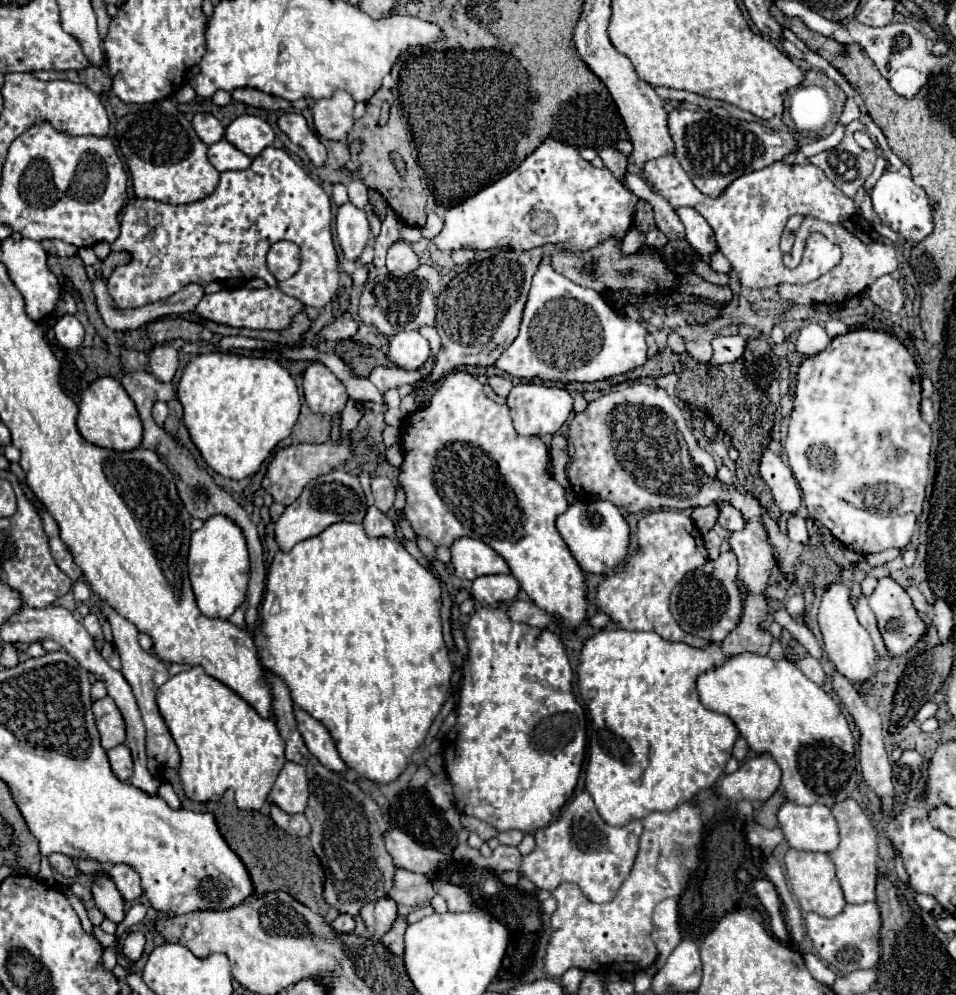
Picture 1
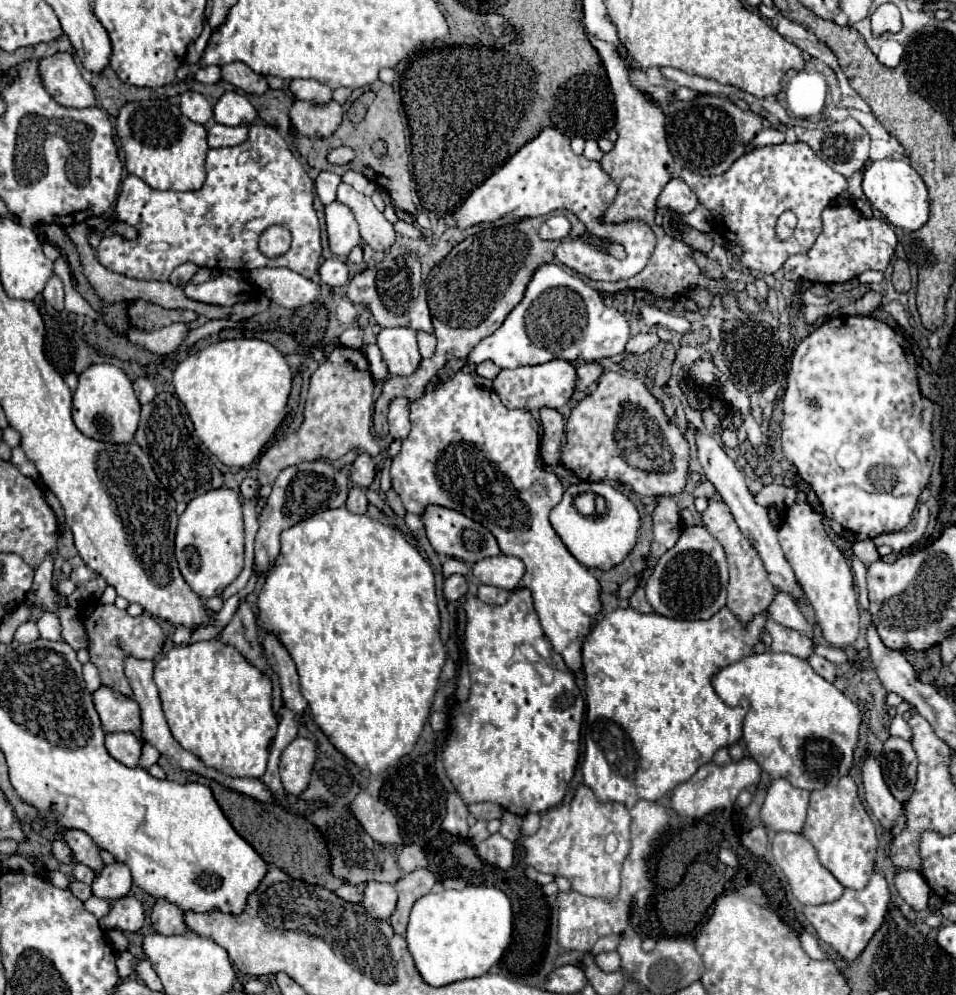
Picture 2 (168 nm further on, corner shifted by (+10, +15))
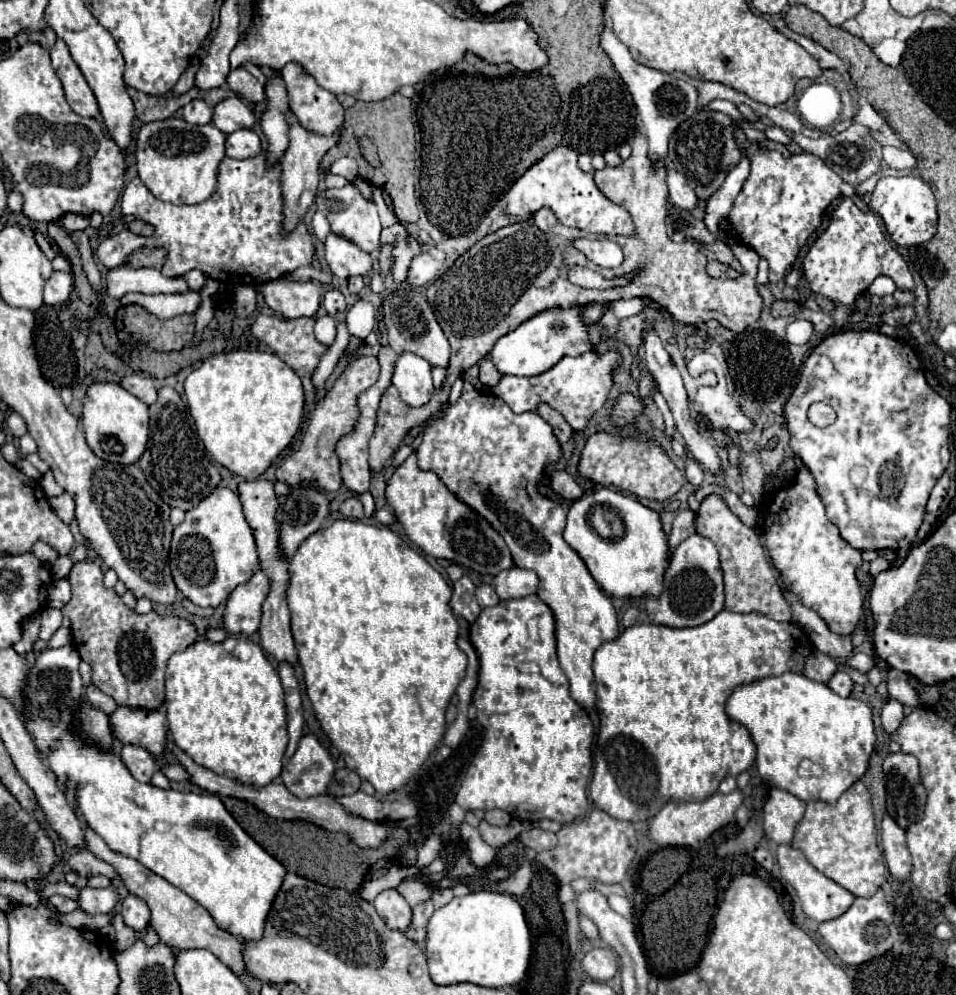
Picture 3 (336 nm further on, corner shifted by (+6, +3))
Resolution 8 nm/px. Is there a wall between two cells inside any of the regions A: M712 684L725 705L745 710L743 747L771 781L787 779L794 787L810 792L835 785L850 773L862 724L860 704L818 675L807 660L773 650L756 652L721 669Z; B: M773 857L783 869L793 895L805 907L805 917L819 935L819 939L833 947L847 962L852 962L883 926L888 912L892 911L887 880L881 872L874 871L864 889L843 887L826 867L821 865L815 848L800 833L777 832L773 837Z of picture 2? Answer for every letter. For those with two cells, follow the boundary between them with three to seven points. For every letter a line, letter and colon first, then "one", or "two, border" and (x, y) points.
A: one
B: two, border (846, 888), (835, 900), (823, 904), (807, 905)

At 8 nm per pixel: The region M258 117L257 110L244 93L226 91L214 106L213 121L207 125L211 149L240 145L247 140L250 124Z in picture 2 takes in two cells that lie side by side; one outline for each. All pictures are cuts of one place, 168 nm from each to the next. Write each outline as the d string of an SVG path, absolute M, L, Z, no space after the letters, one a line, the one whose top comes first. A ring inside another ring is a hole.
M237 89L223 93L214 106L213 121L220 125L250 125L257 117L255 106Z
M212 121L207 128L208 144L213 149L240 145L247 140L250 125L227 126Z

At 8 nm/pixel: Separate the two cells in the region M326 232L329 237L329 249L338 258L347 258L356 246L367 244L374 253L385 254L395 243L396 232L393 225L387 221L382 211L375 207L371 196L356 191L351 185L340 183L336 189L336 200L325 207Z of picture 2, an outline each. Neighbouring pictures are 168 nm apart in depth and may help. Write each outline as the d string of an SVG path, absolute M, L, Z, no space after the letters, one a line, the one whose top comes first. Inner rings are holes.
M340 183L336 189L337 203L351 209L360 229L362 244L367 244L374 253L385 254L395 243L396 232L382 211L375 207L371 196L356 191L351 185Z
M337 200L327 205L324 211L329 249L334 256L345 259L354 247L363 245L355 216Z

